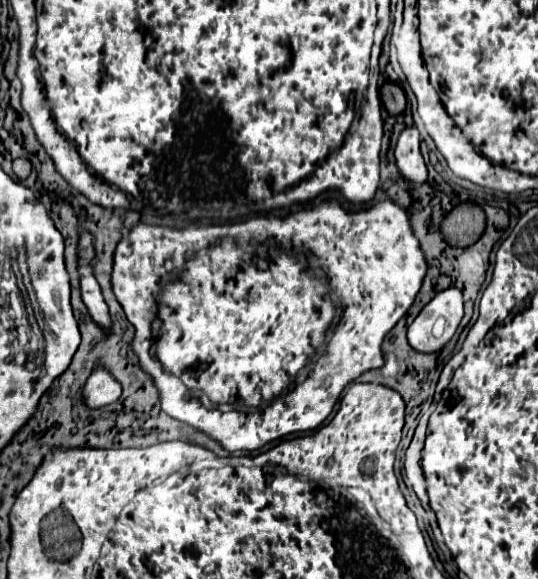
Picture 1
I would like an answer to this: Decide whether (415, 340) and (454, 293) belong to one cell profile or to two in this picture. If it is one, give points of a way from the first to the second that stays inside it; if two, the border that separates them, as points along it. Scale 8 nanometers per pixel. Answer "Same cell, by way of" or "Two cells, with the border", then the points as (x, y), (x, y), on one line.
Same cell, by way of (440, 304)

